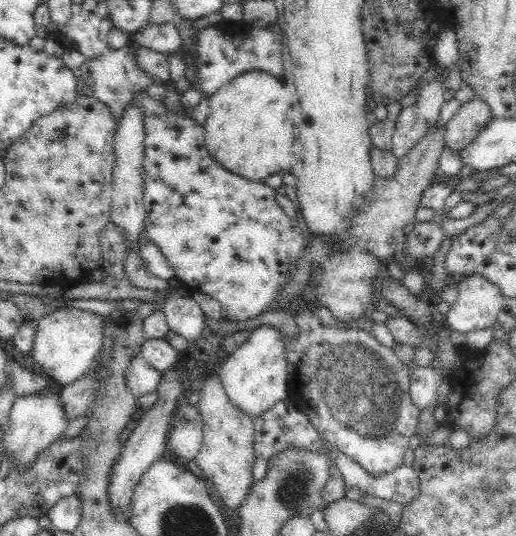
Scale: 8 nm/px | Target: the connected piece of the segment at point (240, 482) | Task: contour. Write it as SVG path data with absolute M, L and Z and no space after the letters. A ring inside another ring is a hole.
M207 376L199 395L197 407L203 419L203 440L194 461L203 470L202 476L215 484L214 487L219 491L225 506L237 509L245 502L245 496L251 492L251 486L256 482L253 479L254 417L237 408L229 400L219 376Z

